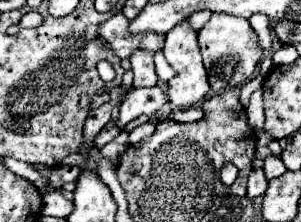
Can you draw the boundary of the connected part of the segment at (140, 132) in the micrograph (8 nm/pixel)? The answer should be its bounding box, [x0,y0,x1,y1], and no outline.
[128,120,156,144]

